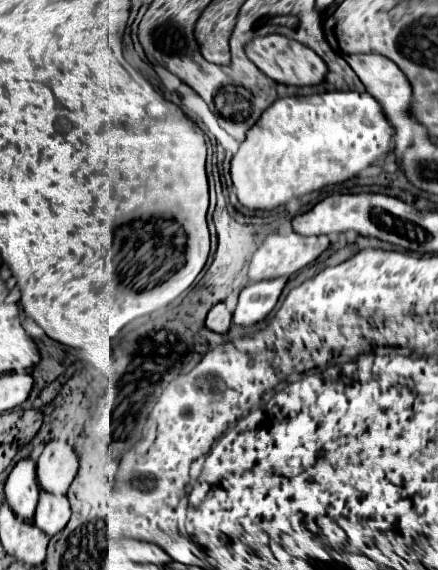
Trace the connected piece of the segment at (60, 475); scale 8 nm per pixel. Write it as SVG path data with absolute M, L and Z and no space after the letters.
M48 442L36 462L36 480L42 492L64 496L78 472L78 458L70 444Z

